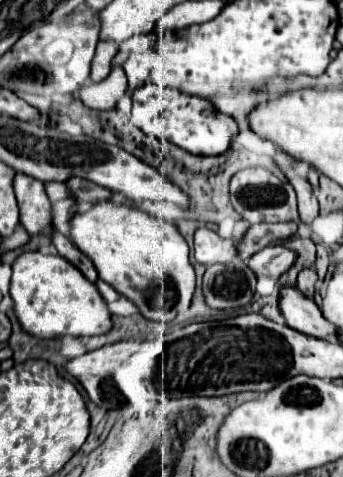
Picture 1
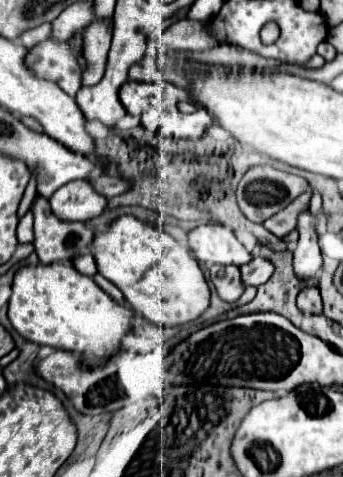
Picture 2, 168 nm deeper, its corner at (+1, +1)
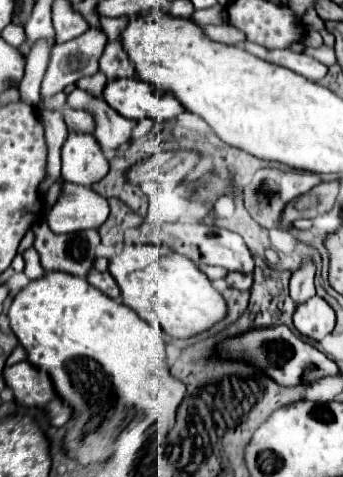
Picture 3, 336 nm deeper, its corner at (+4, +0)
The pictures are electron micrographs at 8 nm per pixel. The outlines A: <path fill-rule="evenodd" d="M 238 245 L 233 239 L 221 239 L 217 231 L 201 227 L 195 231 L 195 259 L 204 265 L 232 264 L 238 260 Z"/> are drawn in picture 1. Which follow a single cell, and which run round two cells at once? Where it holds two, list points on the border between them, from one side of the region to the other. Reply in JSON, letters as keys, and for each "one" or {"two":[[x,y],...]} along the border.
{"A":"one"}

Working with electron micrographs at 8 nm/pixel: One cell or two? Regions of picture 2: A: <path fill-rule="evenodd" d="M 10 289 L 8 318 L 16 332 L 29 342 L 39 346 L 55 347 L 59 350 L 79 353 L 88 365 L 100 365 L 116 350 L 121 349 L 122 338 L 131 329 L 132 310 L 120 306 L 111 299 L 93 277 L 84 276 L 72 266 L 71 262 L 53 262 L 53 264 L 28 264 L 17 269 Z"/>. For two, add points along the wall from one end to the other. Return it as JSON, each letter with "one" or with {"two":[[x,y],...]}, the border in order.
{"A":"one"}

